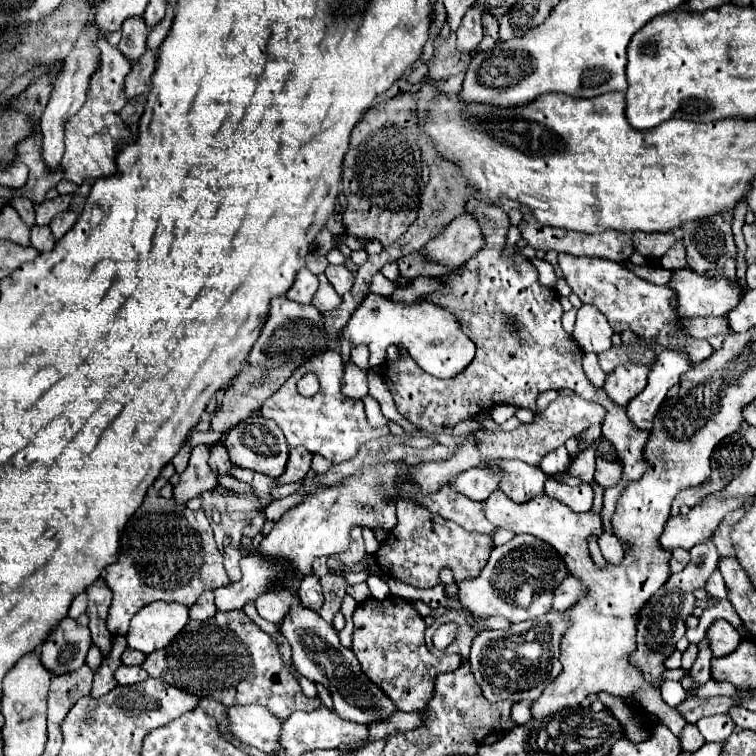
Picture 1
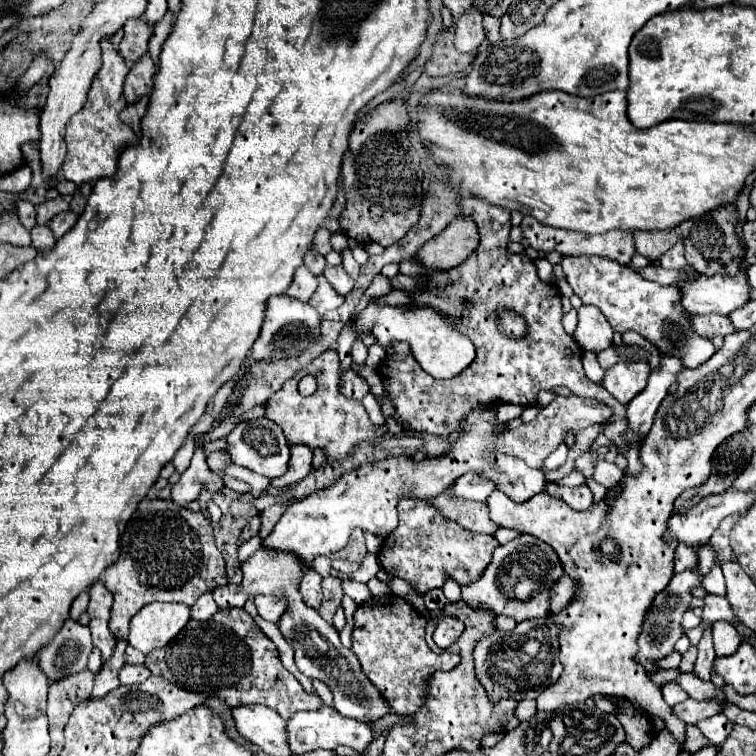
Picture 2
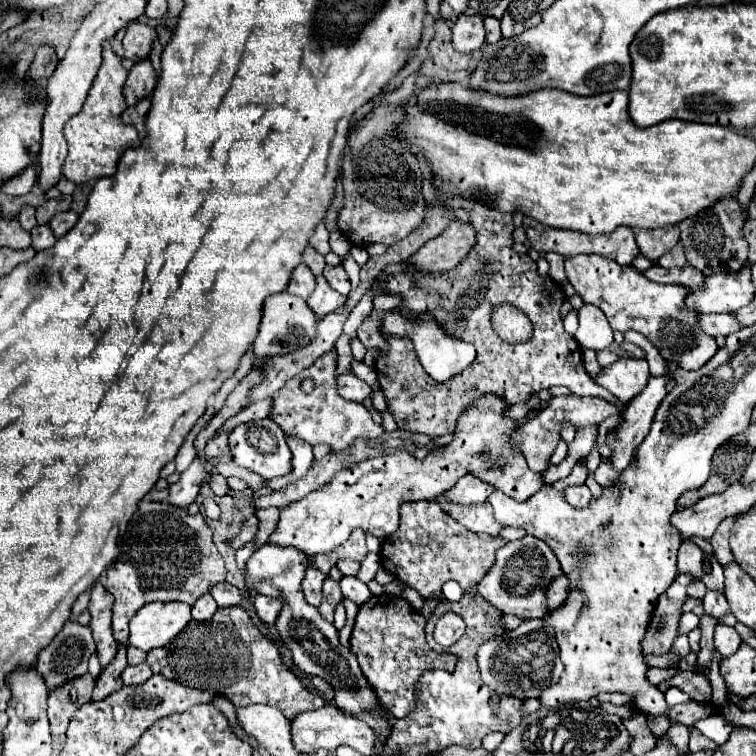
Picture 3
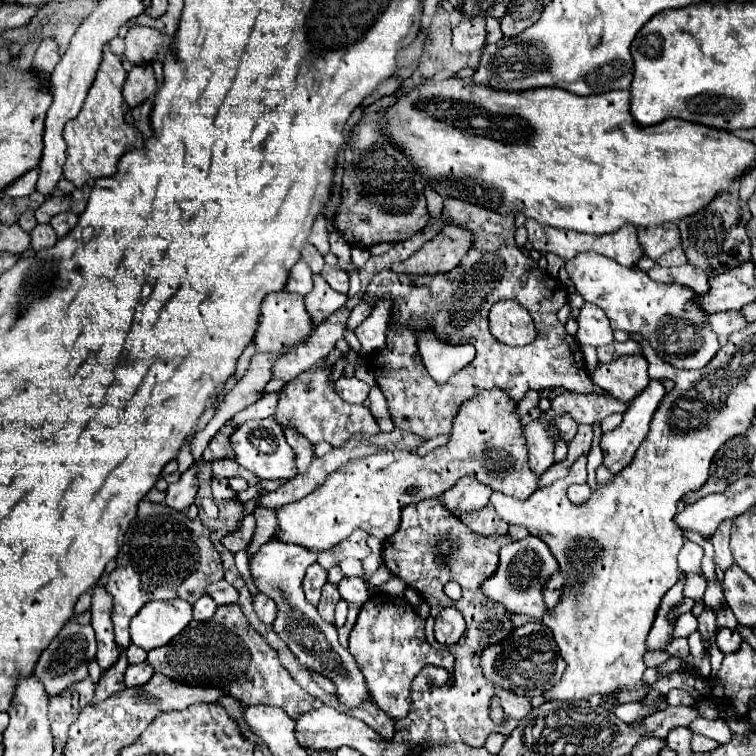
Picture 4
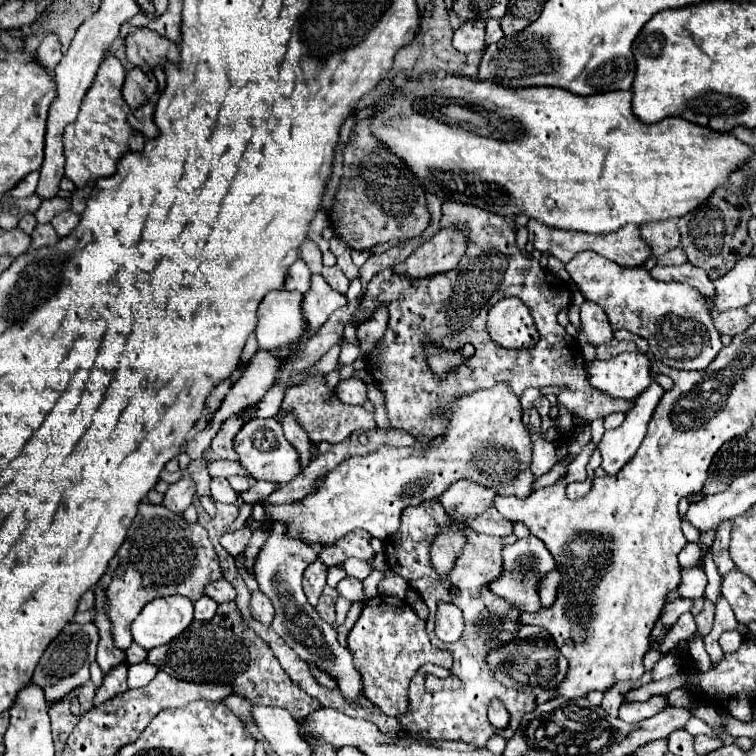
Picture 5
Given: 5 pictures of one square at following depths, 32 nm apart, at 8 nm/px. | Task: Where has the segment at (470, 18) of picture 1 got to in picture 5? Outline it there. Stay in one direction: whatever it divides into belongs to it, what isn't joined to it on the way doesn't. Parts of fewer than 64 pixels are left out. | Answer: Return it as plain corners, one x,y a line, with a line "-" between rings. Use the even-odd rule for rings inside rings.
484,20
464,22
460,28
454,30
454,48
462,54
482,52
484,50

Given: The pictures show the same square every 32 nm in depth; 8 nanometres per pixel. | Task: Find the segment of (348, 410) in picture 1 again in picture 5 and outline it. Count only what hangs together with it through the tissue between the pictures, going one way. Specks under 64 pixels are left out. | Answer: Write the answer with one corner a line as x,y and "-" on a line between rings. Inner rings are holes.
314,374
314,376
306,376
302,384
290,386
284,392
282,404
278,414
274,416
278,422
282,422
282,418
286,414
294,414
296,422
306,430
310,442
318,444
318,442
330,442
330,444
340,444
344,442
352,432
364,430
376,430
376,422
374,416
362,408
362,406
352,406
352,404
344,404
342,400
338,400
338,396
334,394
334,390
326,384
326,374

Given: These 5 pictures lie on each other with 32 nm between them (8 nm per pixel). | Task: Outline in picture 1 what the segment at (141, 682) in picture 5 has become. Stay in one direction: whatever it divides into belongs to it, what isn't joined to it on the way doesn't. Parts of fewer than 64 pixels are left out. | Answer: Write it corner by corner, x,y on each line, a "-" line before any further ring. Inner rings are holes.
120,666
114,672
114,678
118,684
138,684
148,678
148,674
140,666

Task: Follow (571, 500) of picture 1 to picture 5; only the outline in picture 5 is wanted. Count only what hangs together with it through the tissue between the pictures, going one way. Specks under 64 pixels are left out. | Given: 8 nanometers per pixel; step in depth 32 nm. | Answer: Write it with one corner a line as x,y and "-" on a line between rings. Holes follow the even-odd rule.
574,482
574,484
568,484
568,498
570,500
584,498
588,492
590,492
590,482

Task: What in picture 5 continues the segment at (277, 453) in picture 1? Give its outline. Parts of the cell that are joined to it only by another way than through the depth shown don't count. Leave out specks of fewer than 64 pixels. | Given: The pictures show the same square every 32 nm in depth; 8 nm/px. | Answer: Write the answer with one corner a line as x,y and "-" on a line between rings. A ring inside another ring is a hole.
254,418
248,420
238,434
234,436
234,450
238,452
238,462
248,470
248,474
256,480
268,480
278,484
288,484
292,478
300,474
298,468
298,452
286,442
280,422
274,418

